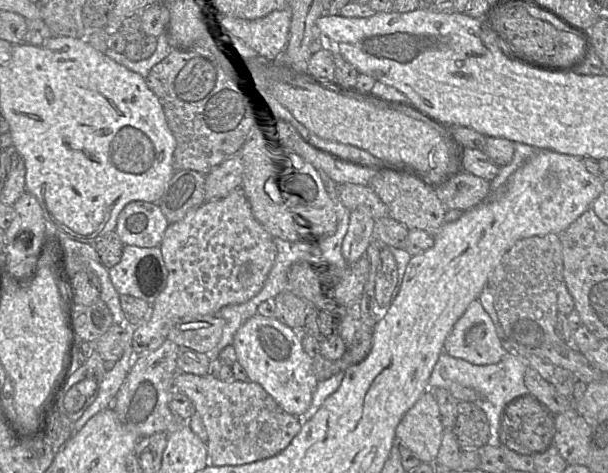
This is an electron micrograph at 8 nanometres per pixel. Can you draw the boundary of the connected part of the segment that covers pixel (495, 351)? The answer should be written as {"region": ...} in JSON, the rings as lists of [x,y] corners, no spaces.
{"region":[[[478,299],[469,304],[455,323],[443,350],[475,365],[496,364],[506,353],[491,317]]]}

